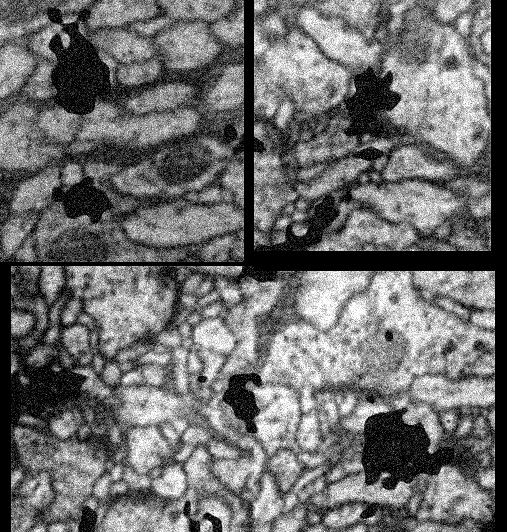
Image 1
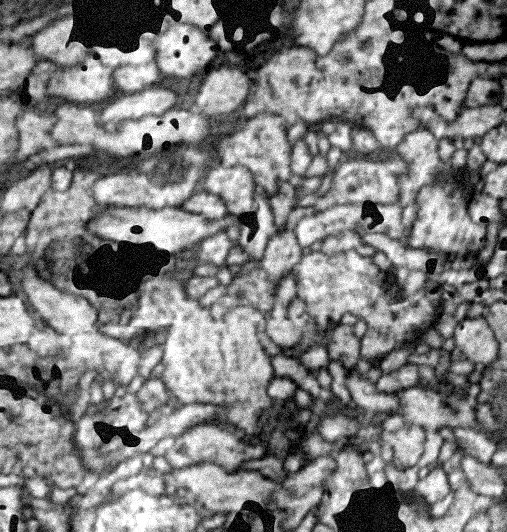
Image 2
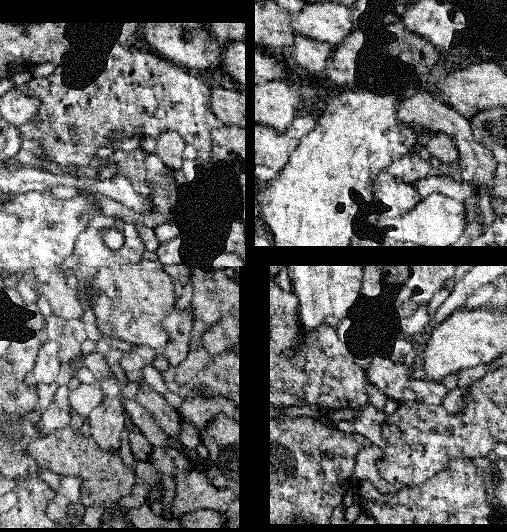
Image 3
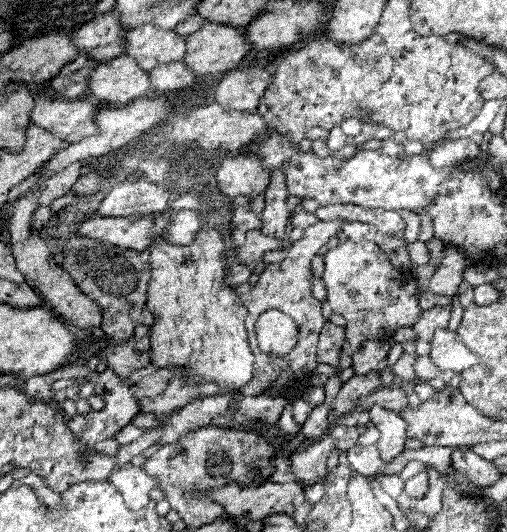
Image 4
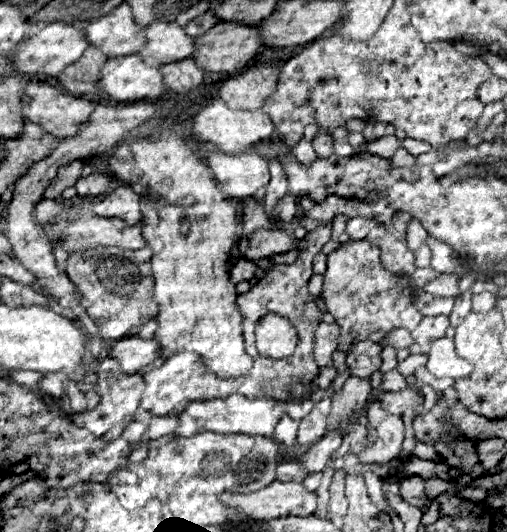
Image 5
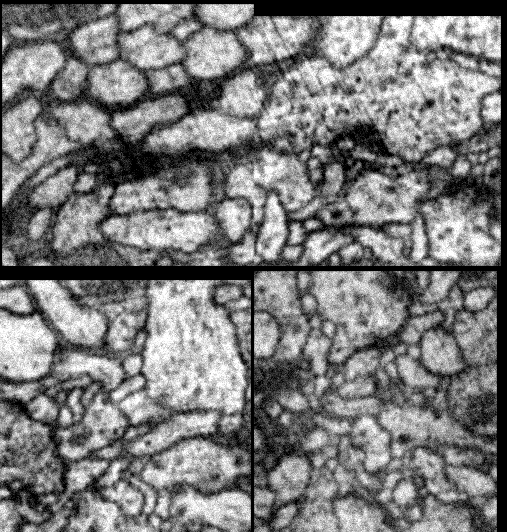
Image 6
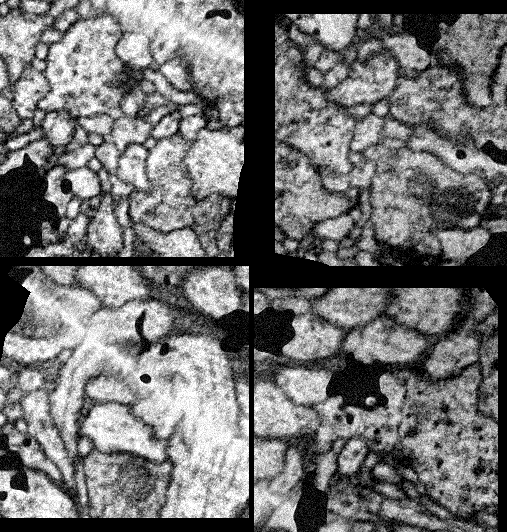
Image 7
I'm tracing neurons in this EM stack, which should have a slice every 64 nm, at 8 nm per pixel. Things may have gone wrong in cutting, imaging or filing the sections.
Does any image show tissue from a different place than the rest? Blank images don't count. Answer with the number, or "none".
none

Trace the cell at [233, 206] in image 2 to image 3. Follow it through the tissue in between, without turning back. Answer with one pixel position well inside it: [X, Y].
[271, 149]

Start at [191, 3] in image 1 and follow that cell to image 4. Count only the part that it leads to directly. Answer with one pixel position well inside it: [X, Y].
[236, 2]

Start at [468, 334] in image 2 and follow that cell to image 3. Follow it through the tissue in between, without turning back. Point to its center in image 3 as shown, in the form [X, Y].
[46, 370]

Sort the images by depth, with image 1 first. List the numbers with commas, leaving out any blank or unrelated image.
1, 2, 6, 4, 5, 7, 3

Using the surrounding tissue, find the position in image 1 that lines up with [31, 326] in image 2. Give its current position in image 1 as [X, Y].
[289, 45]

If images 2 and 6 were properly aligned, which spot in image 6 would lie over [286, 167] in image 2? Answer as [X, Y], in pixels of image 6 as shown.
[301, 183]

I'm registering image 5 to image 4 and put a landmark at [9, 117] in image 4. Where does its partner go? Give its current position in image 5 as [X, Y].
[12, 113]

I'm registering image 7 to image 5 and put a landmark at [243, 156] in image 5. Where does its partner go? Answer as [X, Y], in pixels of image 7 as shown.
[269, 442]

